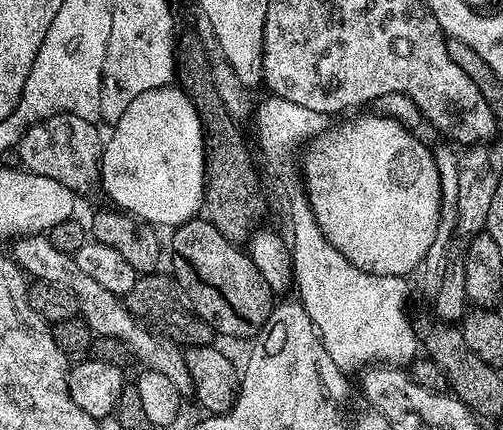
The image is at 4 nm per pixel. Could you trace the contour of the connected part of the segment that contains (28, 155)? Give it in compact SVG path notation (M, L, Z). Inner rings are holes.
M53 115L41 119L26 129L16 148L22 158L21 166L32 174L42 174L63 182L75 193L99 182L102 161L103 136L98 136L98 127L76 115Z

